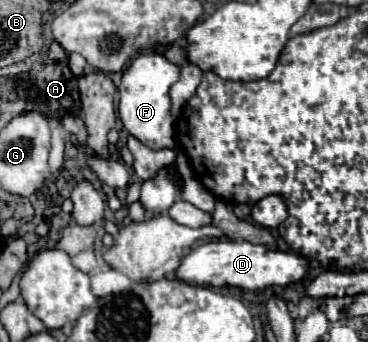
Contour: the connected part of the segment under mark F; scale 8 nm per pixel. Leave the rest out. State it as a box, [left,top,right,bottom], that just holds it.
[119,53,181,149]

